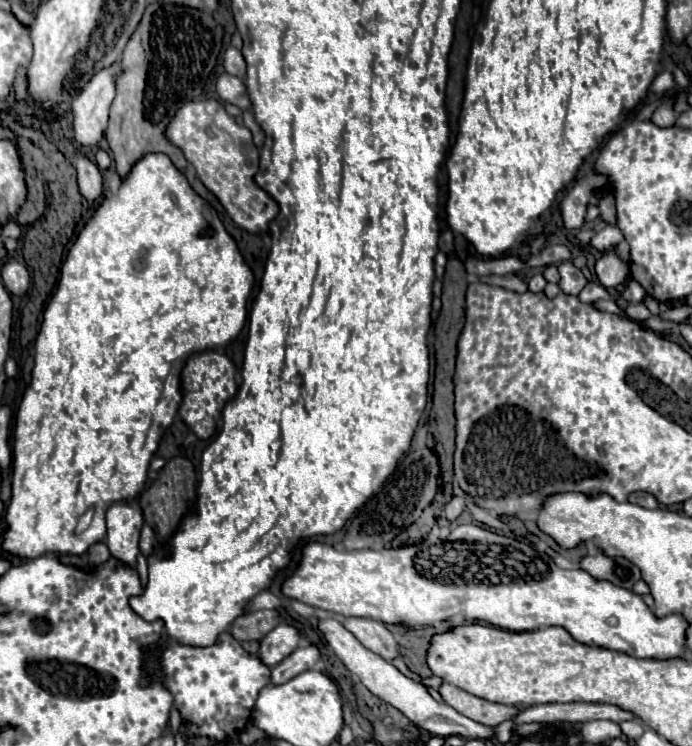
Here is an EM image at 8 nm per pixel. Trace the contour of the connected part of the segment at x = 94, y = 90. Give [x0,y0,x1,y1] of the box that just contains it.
[72,63,122,145]

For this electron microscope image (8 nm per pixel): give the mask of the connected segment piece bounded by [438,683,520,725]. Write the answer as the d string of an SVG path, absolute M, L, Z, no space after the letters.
M442 683L438 693L442 695L446 705L450 705L458 713L462 713L474 721L482 721L482 725L500 725L502 721L508 721L508 719L512 721L520 711L518 707L492 703L492 701L480 699L476 695L470 695L450 683Z

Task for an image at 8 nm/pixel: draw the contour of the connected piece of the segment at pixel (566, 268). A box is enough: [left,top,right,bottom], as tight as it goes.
[558,261,588,295]

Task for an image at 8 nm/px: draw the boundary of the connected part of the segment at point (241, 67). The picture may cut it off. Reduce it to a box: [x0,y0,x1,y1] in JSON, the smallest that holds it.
[224,47,246,79]

